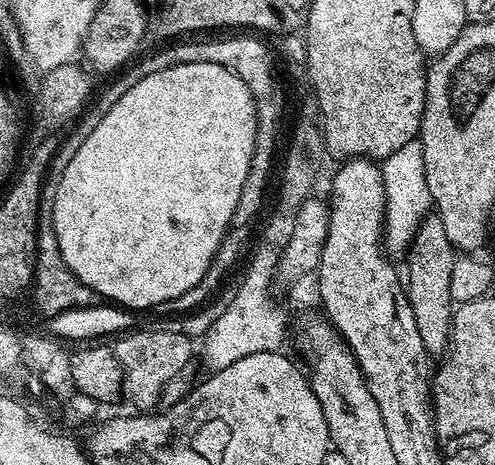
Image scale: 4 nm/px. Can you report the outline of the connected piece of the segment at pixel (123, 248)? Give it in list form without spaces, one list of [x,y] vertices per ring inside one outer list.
[[[179,63],[175,67],[167,67],[167,71],[155,71],[155,75],[147,75],[147,79],[139,79],[129,88],[127,95],[123,95],[123,99],[119,99],[103,119],[99,119],[99,127],[87,135],[83,147],[75,151],[75,159],[67,163],[63,179],[59,179],[59,191],[55,191],[53,230],[59,239],[63,263],[67,263],[82,283],[94,289],[98,298],[130,311],[152,310],[164,301],[175,300],[177,296],[191,291],[207,275],[221,240],[233,225],[235,207],[239,203],[239,195],[243,195],[243,183],[247,183],[256,146],[257,108],[247,83],[243,83],[232,69],[219,63]]]

